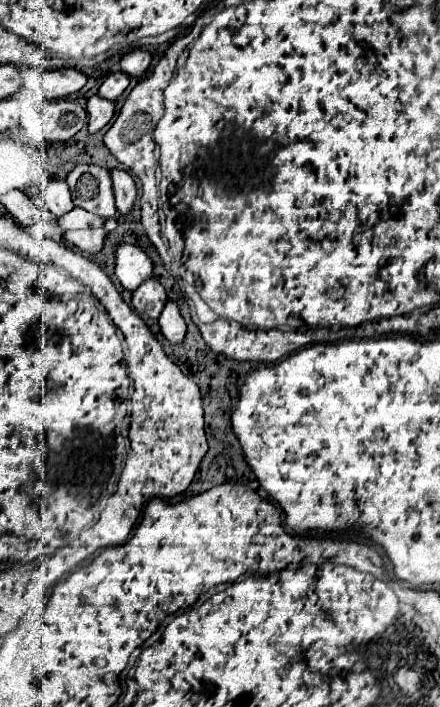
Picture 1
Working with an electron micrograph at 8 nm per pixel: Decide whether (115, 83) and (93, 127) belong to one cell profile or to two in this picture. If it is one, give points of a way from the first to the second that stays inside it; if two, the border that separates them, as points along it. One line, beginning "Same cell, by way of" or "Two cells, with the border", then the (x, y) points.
Two cells, with the border (97, 95), (100, 96), (100, 98), (105, 98), (106, 100), (115, 102)

